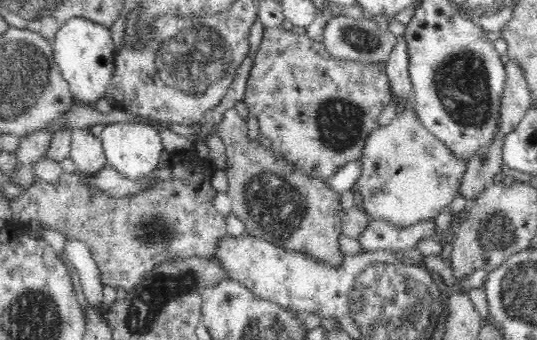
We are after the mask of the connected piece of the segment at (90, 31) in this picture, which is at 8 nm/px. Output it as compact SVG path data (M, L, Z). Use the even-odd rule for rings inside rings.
M71 18L53 35L53 60L60 68L63 80L67 81L72 102L79 105L94 106L105 96L110 87L115 70L115 45L111 33L105 26L96 25L87 18Z

